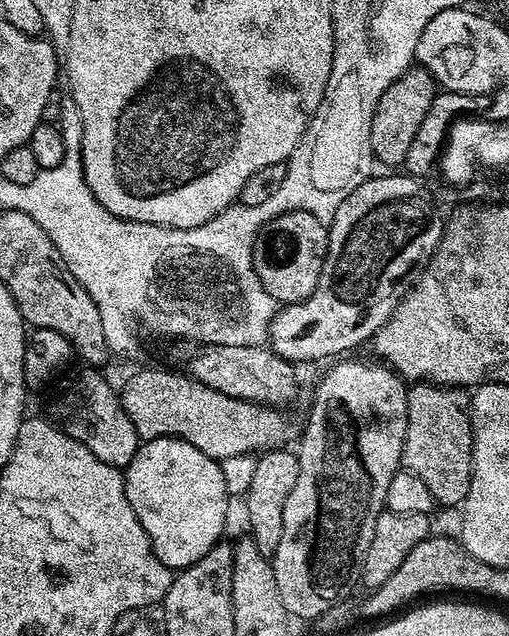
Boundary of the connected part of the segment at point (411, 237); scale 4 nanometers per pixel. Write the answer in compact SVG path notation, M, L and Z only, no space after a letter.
M373 175L338 206L338 214L334 214L328 228L328 253L314 294L301 304L281 307L268 330L270 347L283 360L324 360L327 356L351 353L348 351L359 344L367 345L394 314L417 275L428 267L444 233L446 220L443 215L436 216L436 208L424 197L424 188L420 185L423 183L419 179L399 175Z

